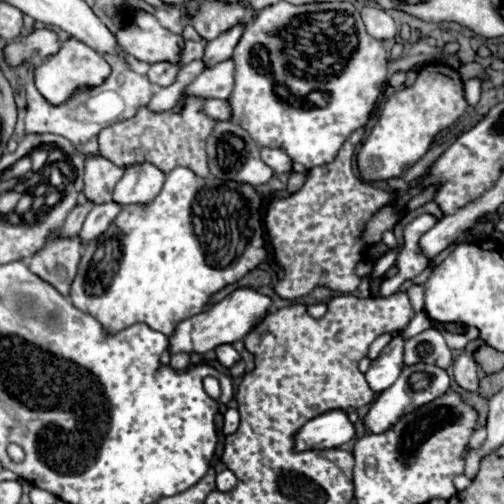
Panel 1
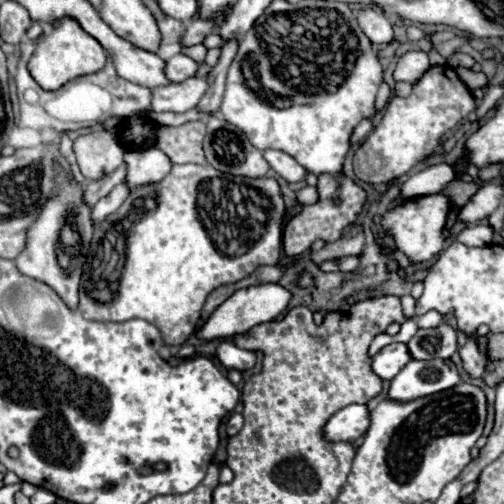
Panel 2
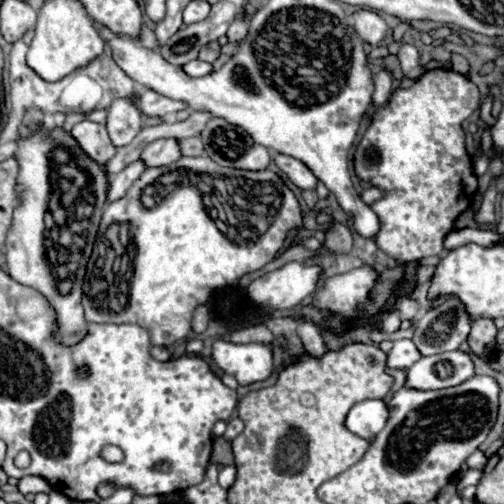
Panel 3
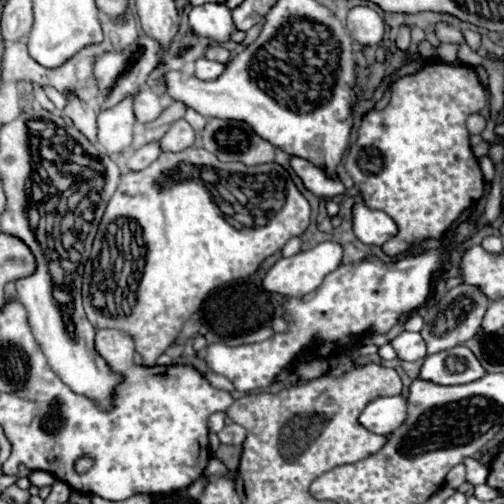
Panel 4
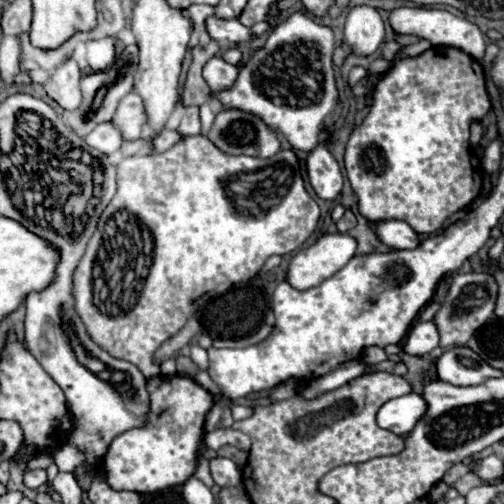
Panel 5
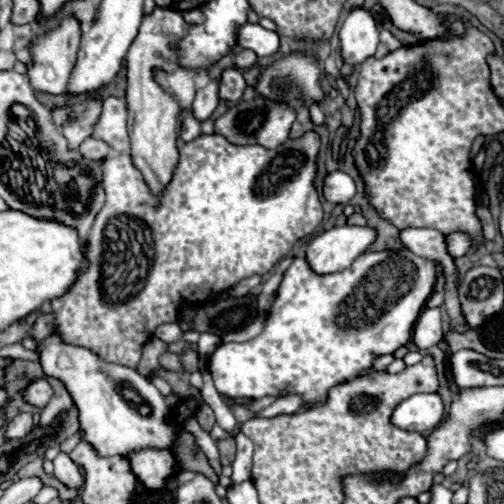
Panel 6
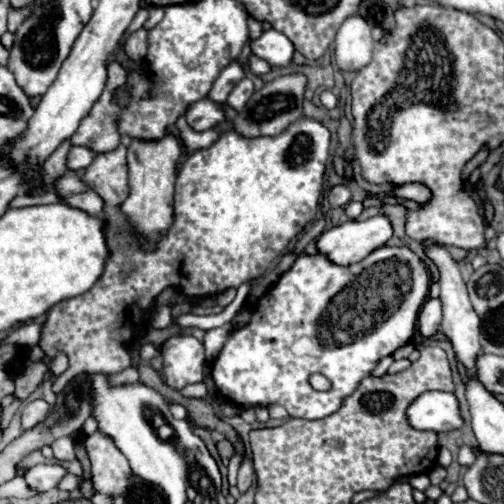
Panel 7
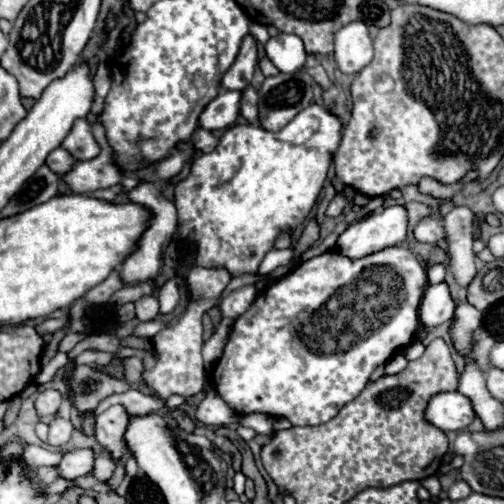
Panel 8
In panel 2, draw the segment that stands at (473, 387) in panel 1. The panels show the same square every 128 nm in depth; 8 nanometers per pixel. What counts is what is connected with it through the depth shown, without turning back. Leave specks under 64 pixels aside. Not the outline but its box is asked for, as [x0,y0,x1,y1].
[458,336,486,380]

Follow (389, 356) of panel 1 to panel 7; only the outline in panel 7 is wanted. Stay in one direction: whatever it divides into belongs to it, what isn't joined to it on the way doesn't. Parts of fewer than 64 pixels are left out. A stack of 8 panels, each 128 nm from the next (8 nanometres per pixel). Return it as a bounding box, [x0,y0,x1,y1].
[418,298,442,338]

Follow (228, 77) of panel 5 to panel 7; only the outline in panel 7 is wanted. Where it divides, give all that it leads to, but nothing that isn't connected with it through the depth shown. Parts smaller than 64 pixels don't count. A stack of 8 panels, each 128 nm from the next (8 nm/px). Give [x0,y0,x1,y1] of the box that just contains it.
[226,78,254,112]

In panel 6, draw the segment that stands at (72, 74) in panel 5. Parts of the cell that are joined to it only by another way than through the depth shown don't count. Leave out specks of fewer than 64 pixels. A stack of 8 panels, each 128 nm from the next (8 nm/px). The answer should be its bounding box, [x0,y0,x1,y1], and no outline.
[28,18,80,94]

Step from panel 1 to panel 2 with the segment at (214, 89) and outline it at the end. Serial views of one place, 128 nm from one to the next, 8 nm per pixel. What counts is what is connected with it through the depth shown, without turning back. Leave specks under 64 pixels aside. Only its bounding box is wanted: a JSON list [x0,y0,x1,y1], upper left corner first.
[152,76,208,112]

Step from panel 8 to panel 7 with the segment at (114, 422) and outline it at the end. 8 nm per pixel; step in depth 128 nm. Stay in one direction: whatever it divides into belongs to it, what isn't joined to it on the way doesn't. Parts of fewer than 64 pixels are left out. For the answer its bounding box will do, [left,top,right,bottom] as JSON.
[84,432,134,498]

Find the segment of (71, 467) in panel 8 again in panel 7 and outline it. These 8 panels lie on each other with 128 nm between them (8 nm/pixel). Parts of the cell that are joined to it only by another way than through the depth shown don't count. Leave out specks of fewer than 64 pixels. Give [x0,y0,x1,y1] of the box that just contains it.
[24,464,66,494]

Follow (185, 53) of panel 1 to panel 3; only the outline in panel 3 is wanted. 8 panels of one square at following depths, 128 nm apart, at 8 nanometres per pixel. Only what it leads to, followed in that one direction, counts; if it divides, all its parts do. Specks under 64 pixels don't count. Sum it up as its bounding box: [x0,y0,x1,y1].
[198,42,220,62]

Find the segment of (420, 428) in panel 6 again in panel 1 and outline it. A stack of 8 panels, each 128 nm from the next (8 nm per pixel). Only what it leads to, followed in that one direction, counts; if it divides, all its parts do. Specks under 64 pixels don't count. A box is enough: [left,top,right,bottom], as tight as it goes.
[294,410,354,450]

